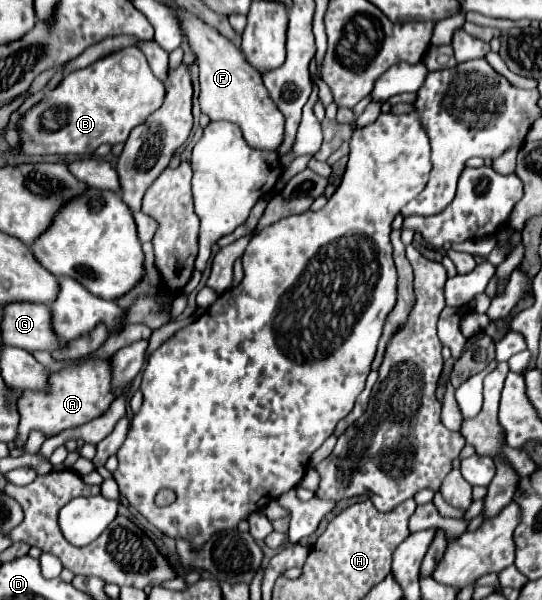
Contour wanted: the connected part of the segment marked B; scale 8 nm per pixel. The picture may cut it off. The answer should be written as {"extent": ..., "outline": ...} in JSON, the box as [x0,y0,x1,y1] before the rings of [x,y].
{"extent":[21,47,165,155],"outline":[[[135,47],[119,49],[115,53],[109,53],[101,59],[97,59],[93,65],[85,69],[71,71],[63,77],[63,81],[47,93],[37,105],[33,105],[23,117],[21,117],[21,153],[27,155],[91,155],[99,145],[109,143],[125,143],[131,129],[141,125],[149,113],[157,111],[165,99],[165,85],[153,75],[143,51]]]}

